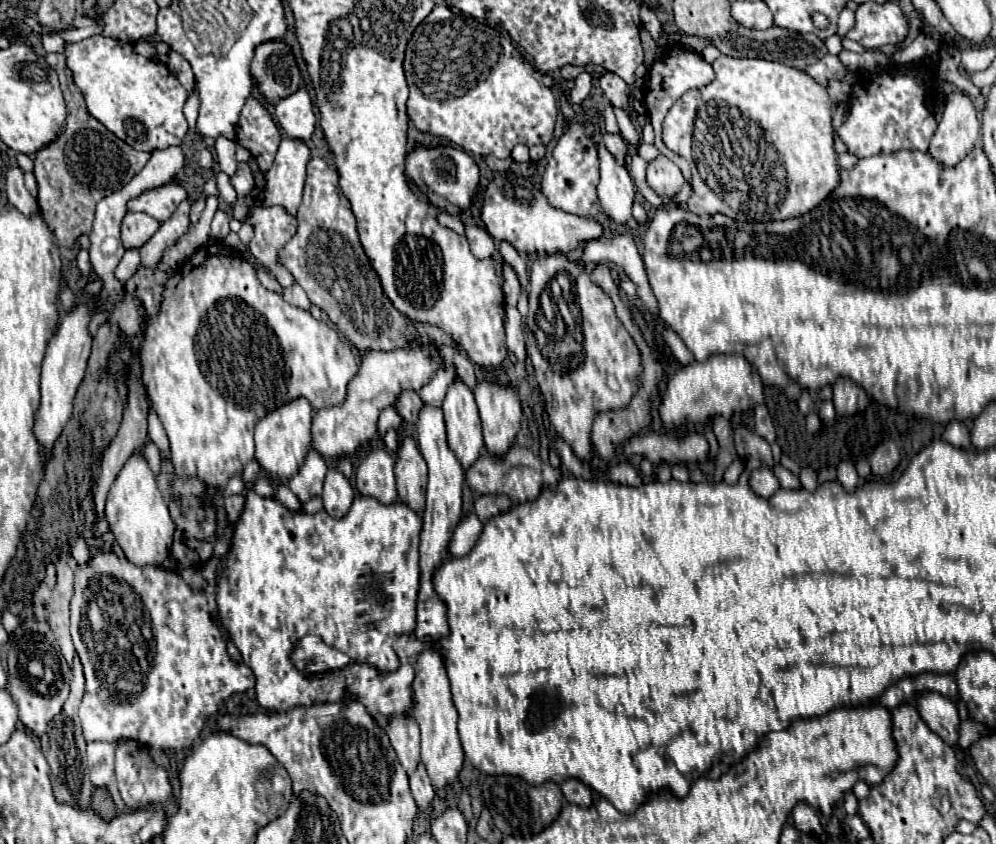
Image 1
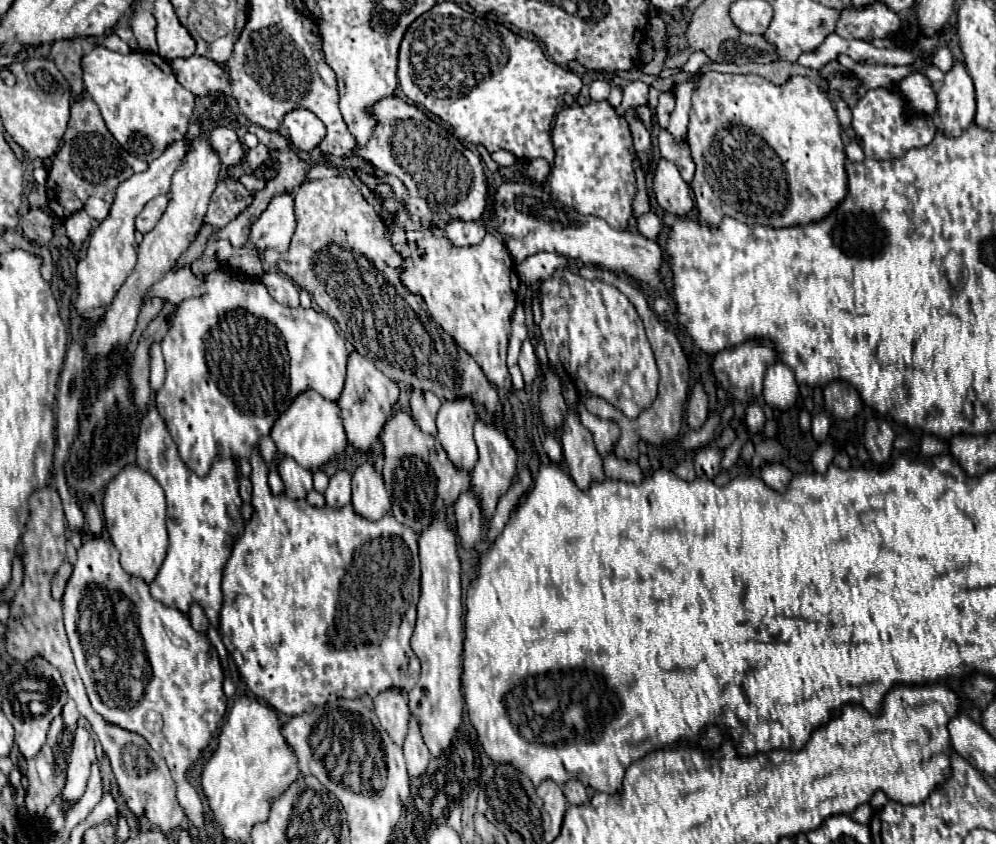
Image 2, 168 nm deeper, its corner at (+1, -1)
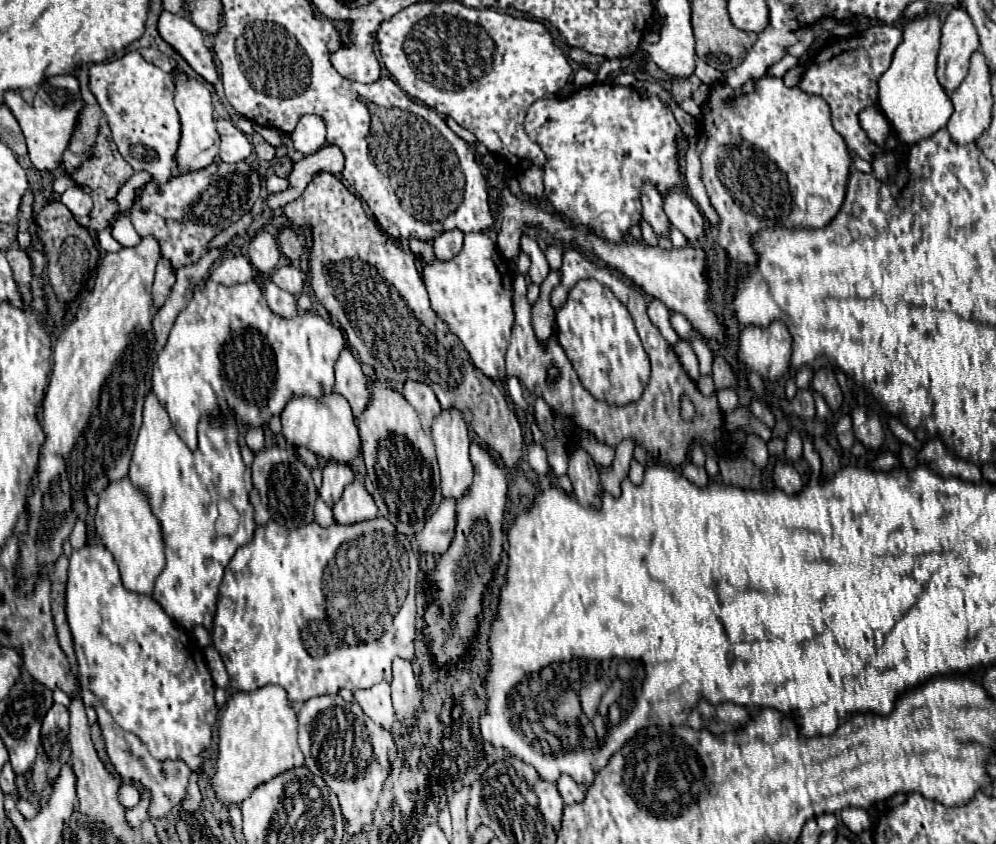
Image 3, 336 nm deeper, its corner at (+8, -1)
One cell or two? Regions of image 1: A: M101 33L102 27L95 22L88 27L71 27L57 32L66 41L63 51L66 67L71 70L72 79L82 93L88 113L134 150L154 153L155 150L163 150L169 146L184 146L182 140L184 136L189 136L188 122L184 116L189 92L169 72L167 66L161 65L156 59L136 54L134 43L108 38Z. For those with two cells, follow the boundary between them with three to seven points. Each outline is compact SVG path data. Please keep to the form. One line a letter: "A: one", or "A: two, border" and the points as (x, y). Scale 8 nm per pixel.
A: two, border (100, 35), (94, 34), (80, 41), (66, 43)

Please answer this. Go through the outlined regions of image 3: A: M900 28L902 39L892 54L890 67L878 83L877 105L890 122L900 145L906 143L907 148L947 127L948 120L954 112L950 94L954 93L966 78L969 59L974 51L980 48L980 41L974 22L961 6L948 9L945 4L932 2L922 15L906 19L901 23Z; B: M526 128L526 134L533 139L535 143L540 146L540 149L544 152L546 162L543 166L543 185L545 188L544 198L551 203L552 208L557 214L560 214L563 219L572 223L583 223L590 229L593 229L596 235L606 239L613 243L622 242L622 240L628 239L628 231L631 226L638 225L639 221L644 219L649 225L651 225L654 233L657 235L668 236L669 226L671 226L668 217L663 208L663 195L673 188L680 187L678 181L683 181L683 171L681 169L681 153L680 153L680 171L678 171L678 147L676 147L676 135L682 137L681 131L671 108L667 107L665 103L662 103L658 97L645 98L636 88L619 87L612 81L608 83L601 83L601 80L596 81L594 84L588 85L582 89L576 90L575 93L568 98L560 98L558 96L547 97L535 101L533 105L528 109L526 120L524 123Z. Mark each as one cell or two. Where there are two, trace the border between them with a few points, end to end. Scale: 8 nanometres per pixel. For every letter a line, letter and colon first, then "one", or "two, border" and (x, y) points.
A: two, border (948, 9), (945, 12), (941, 25), (936, 75), (939, 84), (949, 95)
B: two, border (662, 196), (650, 181), (646, 181), (641, 186), (640, 206), (643, 218)

